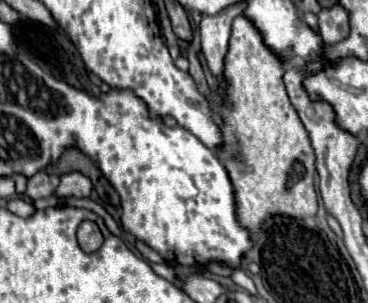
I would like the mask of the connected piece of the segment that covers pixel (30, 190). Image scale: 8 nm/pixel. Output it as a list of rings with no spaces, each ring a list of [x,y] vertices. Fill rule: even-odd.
[[[37,172],[33,178],[29,178],[25,194],[31,200],[49,198],[53,194],[53,190],[57,188],[57,182],[59,182],[59,176],[49,176],[47,172]]]

